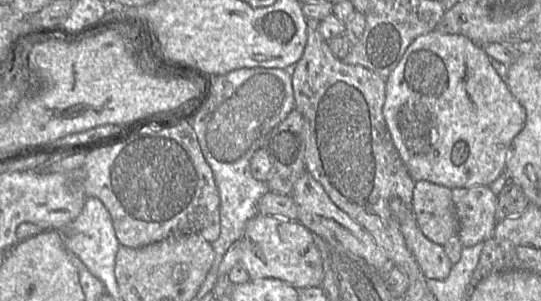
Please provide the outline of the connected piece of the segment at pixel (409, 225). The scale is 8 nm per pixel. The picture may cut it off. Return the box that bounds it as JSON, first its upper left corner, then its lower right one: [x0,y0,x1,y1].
[389,197,452,280]

